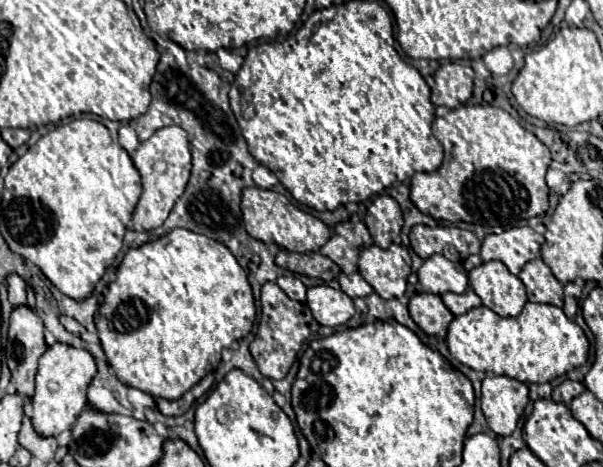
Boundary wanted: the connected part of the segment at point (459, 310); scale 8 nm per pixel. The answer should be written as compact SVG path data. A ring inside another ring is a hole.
M468 287L468 291L464 291L464 293L460 293L460 295L456 295L456 293L444 293L442 295L442 301L444 301L444 305L454 313L454 315L462 315L462 313L466 313L468 309L472 309L472 307L480 307L482 305L482 301L480 301L480 297Z

